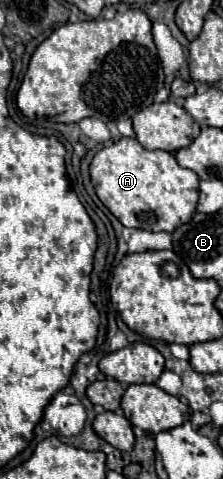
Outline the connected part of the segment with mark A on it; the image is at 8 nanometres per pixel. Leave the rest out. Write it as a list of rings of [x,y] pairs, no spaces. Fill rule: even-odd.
[[[121,138],[101,148],[91,162],[91,182],[99,200],[127,228],[173,232],[191,220],[199,200],[199,176],[181,168],[165,150],[143,148],[137,138]]]

